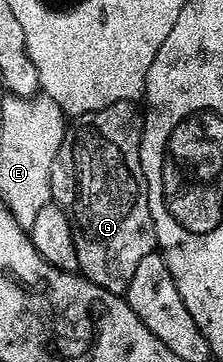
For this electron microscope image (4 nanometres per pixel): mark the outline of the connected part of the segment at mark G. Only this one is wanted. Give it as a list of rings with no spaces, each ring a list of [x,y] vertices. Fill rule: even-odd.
[[[117,102],[96,112],[77,115],[66,127],[66,135],[56,152],[56,160],[52,160],[50,173],[50,196],[53,205],[59,206],[70,221],[78,270],[82,277],[108,292],[120,295],[125,295],[128,284],[132,284],[136,264],[140,264],[144,256],[155,253],[158,244],[148,204],[148,184],[140,164],[144,114],[136,107],[134,102]]]

